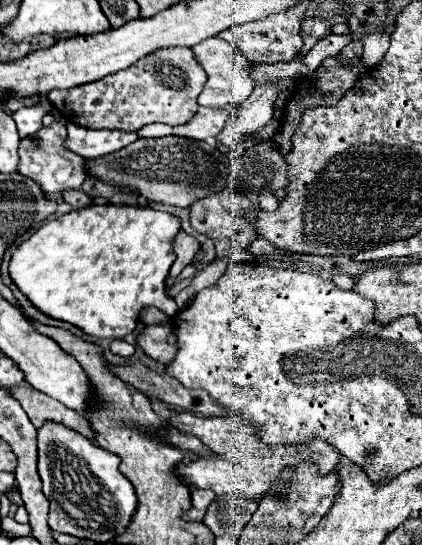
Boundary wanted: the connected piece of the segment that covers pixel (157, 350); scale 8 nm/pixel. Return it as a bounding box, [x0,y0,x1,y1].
[138,324,178,364]

